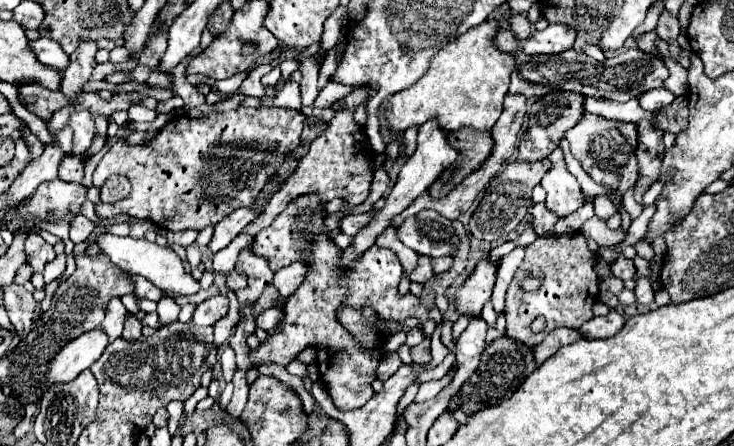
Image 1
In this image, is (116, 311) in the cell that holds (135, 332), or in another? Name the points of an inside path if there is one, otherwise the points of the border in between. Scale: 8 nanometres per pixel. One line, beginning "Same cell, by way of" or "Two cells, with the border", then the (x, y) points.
Two cells, with the border (122, 337), (124, 323), (126, 320), (126, 315), (128, 313)

